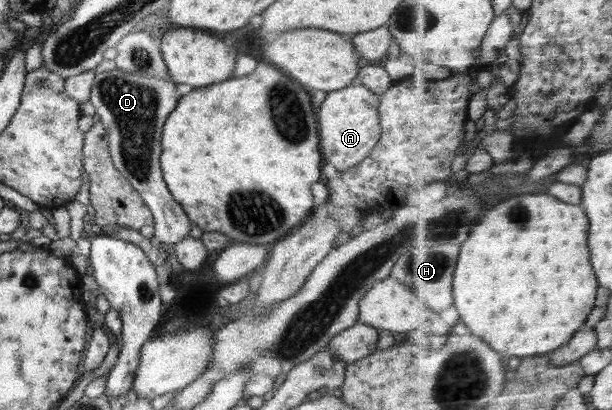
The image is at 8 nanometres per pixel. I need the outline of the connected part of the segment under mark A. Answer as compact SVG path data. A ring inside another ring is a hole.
M356 82L341 90L332 90L326 94L319 106L319 138L323 160L331 162L341 172L353 168L363 158L367 158L381 136L378 106L380 95Z

